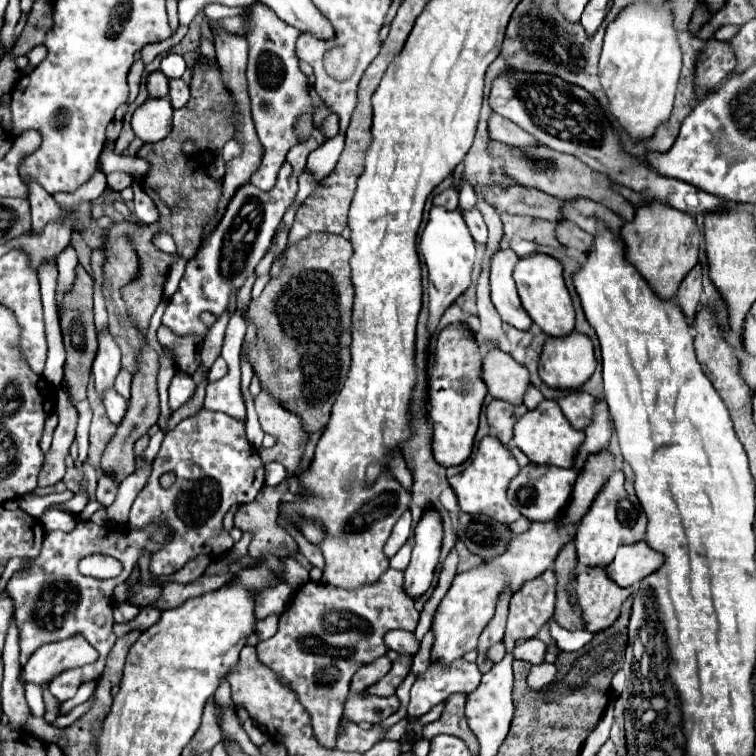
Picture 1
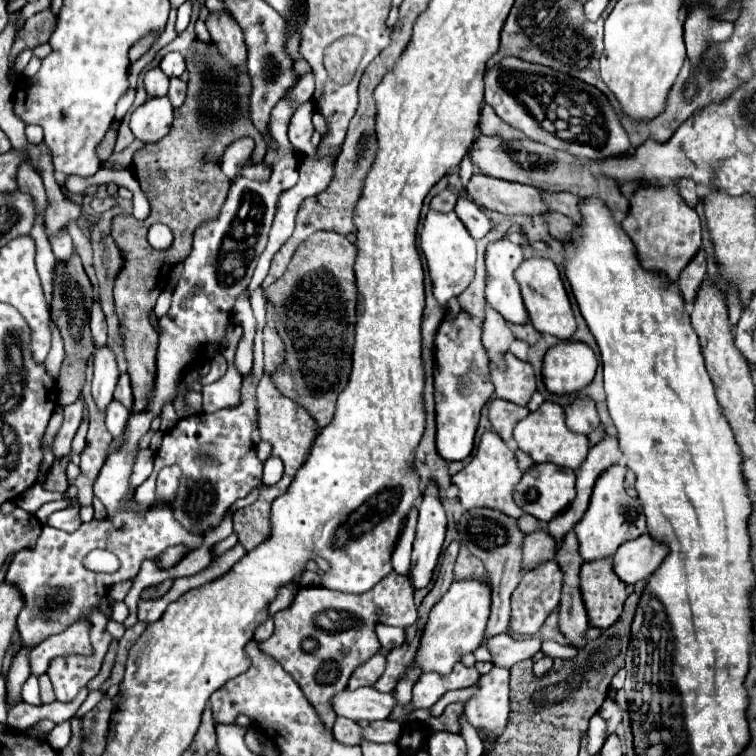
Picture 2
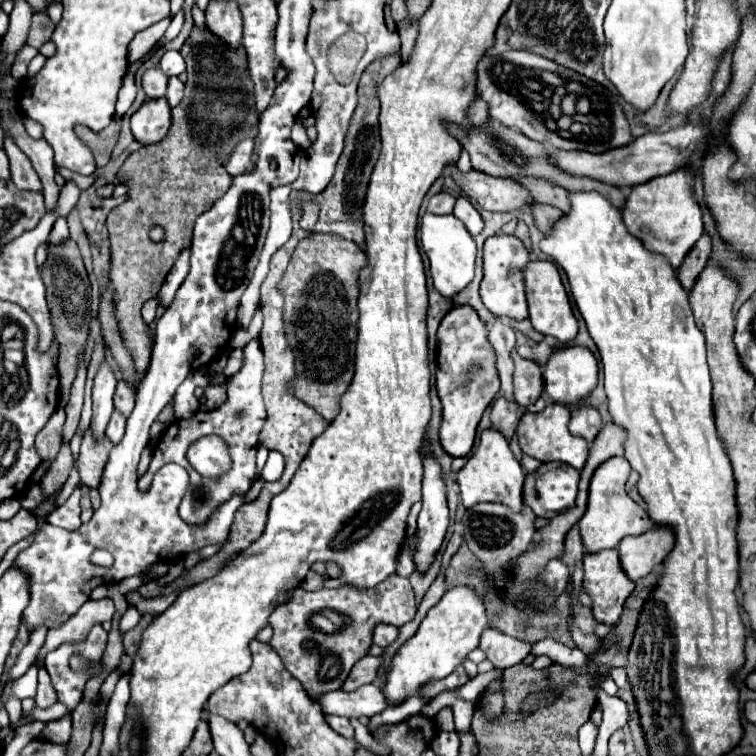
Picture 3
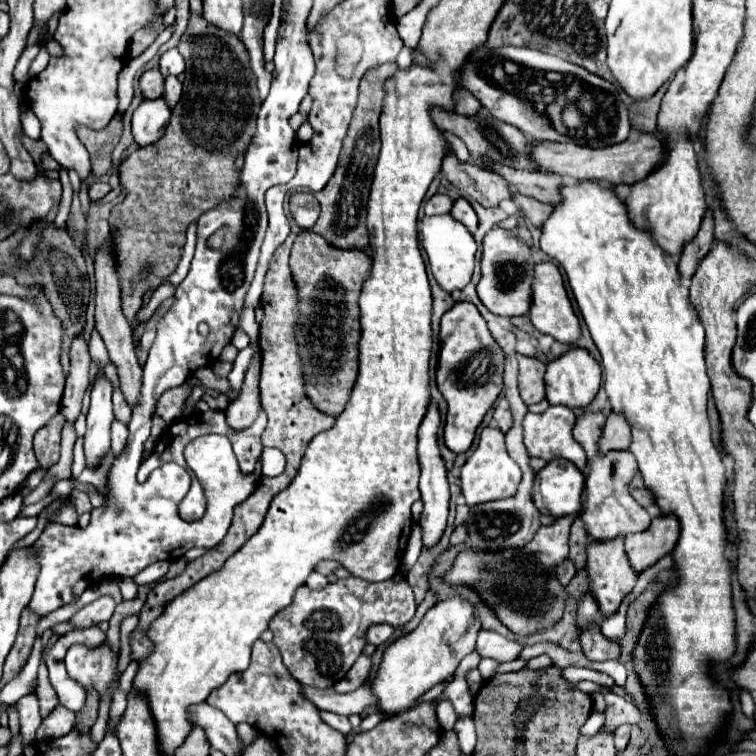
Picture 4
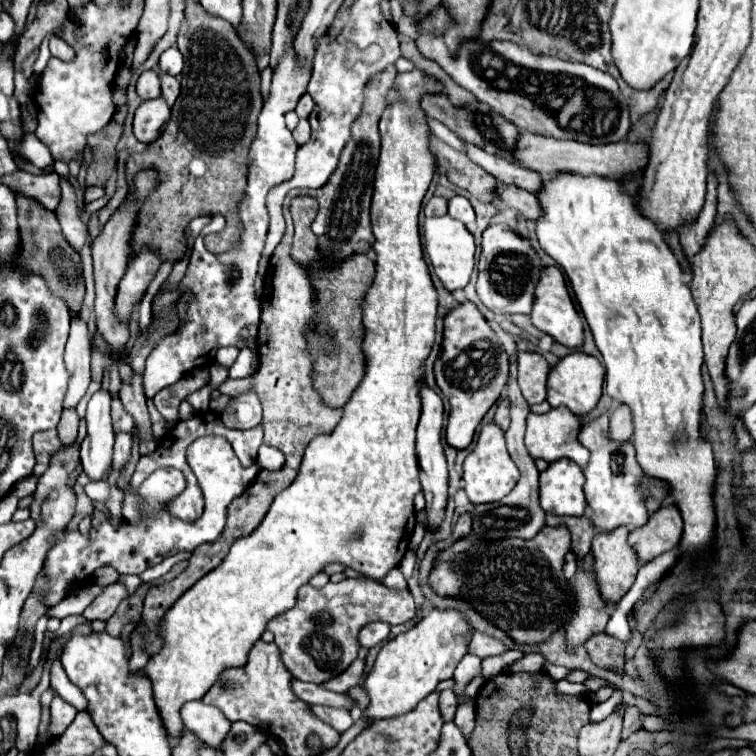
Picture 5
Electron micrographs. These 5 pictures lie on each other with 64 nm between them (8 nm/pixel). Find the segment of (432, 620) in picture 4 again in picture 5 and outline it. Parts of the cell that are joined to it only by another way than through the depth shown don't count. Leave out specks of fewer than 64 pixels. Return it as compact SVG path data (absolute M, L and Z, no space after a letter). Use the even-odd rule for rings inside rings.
M430 610L412 630L398 634L378 652L376 664L364 680L364 690L370 698L362 720L378 722L408 714L436 686L454 676L460 658L466 654L472 628L456 610Z

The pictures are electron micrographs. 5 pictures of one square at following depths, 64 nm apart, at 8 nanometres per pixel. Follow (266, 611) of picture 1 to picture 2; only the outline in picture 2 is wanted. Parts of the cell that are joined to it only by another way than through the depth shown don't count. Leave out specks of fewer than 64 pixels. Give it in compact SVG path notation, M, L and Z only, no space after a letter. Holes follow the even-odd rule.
M288 584L288 586L282 586L280 588L280 594L276 596L276 600L270 604L270 614L274 614L274 612L278 612L278 610L282 610L282 608L286 608L286 606L290 606L290 602L292 602L292 598L296 596L296 590L298 590L298 586L296 584Z

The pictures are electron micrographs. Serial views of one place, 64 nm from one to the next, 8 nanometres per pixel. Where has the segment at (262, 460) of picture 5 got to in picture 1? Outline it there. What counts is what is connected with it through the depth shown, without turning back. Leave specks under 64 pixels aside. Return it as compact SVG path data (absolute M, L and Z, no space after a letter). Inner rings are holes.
M268 462L266 464L266 484L276 486L286 478L286 468L280 462Z

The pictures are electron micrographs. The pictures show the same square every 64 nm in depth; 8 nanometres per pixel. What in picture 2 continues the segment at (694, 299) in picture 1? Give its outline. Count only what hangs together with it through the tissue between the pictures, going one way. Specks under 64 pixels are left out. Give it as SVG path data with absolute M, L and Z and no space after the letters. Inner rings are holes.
M700 248L696 252L696 258L692 258L692 262L688 262L688 266L682 270L680 278L678 278L678 288L680 294L684 296L686 302L692 302L696 296L696 290L700 288L700 282L706 276L706 250Z

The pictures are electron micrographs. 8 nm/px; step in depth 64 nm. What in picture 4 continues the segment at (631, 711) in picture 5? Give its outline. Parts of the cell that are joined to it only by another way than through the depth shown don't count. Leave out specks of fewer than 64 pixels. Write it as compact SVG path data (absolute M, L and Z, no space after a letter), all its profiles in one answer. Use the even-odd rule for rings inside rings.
M622 724L616 728L616 750L624 750L624 746L630 740L630 732L632 732L630 724Z

